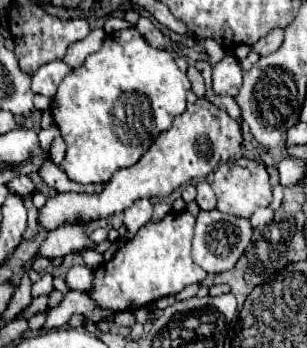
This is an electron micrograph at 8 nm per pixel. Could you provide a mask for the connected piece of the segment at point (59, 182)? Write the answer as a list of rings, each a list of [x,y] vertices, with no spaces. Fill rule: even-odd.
[[[44,160],[44,164],[40,166],[38,174],[42,176],[42,180],[44,180],[50,188],[54,188],[54,190],[58,190],[58,192],[100,194],[100,192],[104,190],[104,186],[100,186],[100,184],[86,184],[86,186],[84,186],[84,184],[76,184],[76,182],[68,180],[68,176],[64,176],[64,172],[62,172],[58,166],[54,166],[50,160]]]

